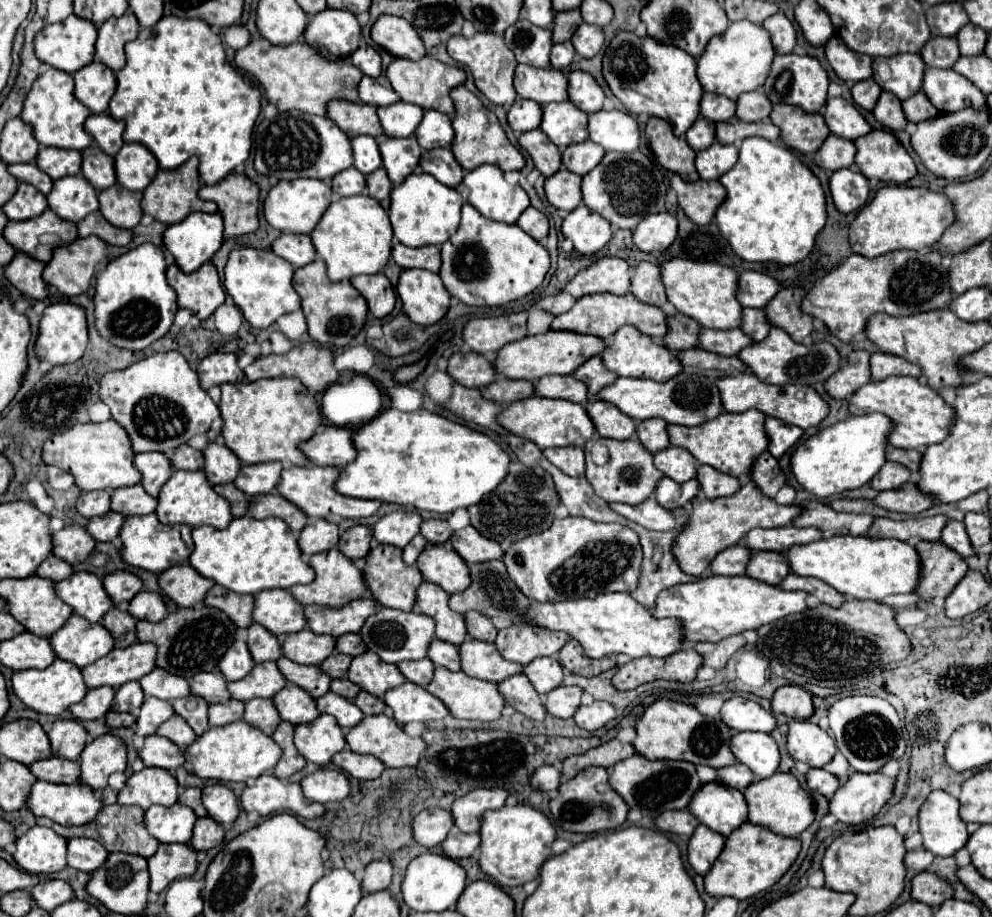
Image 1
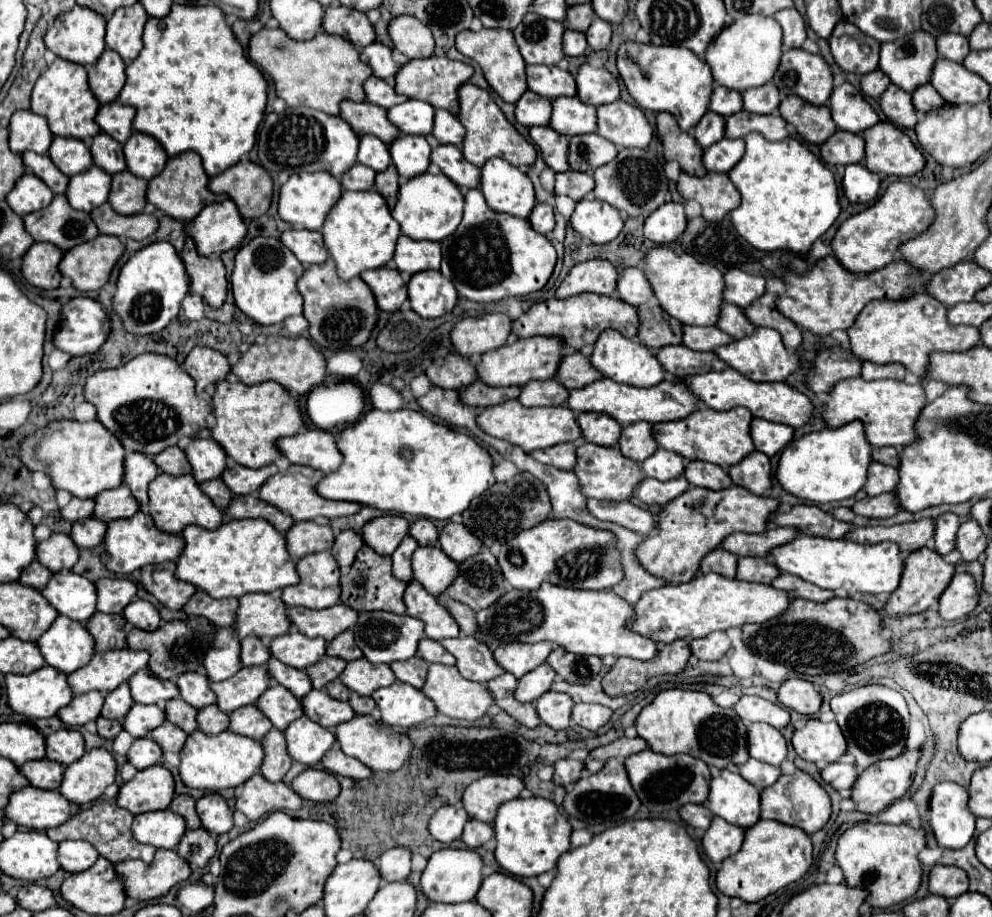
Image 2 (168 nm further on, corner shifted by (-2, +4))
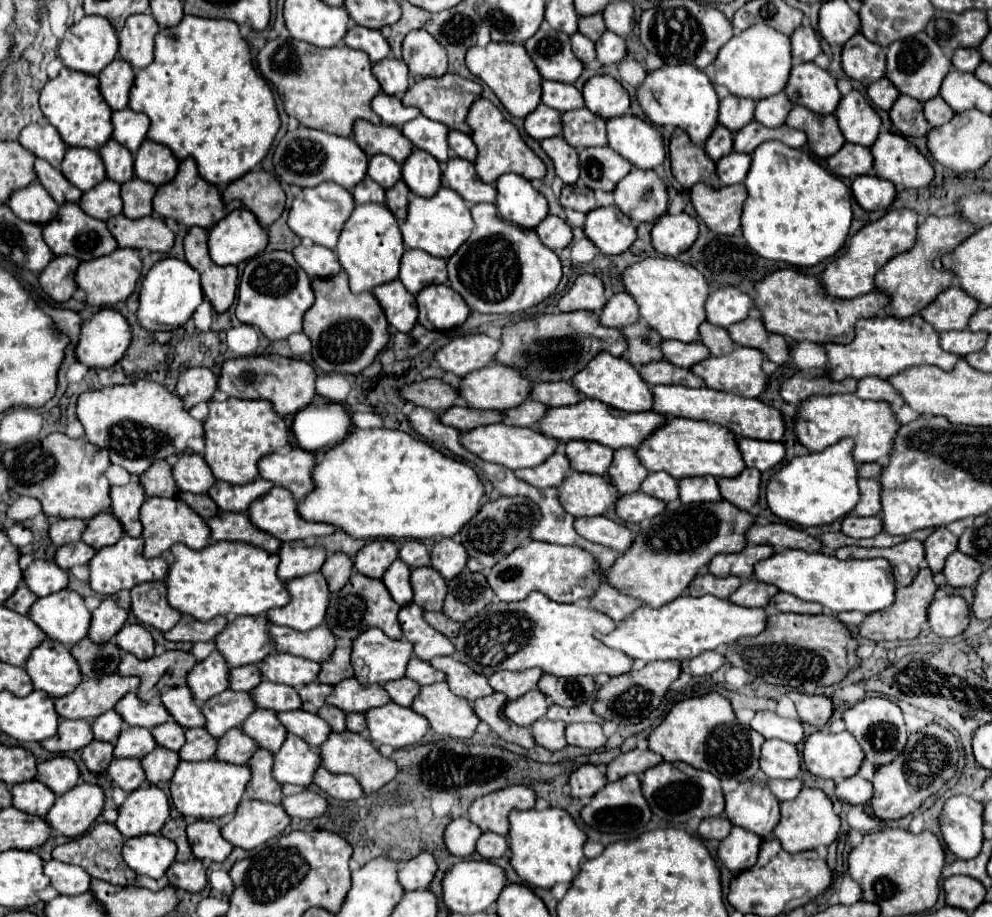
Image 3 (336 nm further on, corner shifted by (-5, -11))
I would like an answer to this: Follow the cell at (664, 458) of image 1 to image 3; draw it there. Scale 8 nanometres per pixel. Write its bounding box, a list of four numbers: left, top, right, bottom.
[641,472,679,502]

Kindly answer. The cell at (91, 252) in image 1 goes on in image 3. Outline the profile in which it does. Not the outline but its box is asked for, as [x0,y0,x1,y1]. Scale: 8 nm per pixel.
[77,248,141,306]

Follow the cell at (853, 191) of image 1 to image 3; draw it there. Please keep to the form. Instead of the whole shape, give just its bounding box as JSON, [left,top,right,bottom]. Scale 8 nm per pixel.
[851,174,897,210]

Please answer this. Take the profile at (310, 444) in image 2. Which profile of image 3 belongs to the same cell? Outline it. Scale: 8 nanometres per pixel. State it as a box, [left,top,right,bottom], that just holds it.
[259,448,315,502]

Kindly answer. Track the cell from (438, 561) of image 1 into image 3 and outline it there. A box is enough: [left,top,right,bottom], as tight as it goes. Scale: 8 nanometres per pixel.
[411,566,445,610]

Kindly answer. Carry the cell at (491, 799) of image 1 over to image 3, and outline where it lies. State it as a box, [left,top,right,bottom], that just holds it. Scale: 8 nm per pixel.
[469,786,535,836]

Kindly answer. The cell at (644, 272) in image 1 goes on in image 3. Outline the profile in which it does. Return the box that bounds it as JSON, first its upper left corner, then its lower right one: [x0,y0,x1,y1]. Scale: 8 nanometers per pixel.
[601,292,637,328]

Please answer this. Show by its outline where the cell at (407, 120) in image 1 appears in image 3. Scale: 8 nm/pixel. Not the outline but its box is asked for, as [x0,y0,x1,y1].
[401,116,449,162]

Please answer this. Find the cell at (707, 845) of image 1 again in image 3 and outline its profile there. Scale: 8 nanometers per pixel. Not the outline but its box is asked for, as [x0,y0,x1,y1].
[717,826,763,874]

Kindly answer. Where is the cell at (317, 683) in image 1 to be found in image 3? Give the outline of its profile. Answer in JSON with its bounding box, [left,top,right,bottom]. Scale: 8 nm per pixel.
[249,680,301,712]

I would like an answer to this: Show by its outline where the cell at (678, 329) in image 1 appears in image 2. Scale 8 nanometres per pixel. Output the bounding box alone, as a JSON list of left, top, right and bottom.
[638,305,684,349]

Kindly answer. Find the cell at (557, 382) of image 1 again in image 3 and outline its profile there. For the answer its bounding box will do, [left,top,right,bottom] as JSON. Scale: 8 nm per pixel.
[503,400,547,428]

